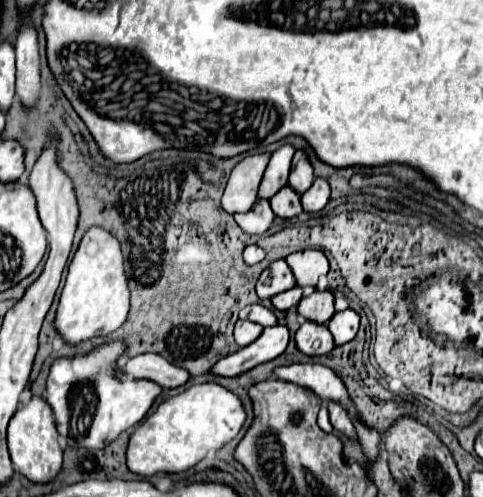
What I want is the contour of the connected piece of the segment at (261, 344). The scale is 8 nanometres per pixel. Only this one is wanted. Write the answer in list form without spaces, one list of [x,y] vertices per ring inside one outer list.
[[[277,324],[273,328],[265,328],[261,338],[257,338],[257,342],[253,342],[245,348],[239,348],[231,356],[225,356],[221,362],[217,362],[217,366],[213,366],[211,374],[239,376],[263,362],[277,358],[279,354],[285,352],[287,344],[289,344],[289,330],[285,326]]]

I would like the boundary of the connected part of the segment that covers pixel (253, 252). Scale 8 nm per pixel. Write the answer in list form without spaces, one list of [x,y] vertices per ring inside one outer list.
[[[251,244],[251,246],[247,246],[247,248],[245,248],[243,258],[245,258],[245,262],[247,262],[247,264],[257,264],[257,262],[261,262],[261,260],[265,258],[265,252],[263,252],[263,248],[259,248],[259,246]]]

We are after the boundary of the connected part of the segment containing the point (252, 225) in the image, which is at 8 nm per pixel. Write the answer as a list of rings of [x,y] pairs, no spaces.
[[[259,198],[253,204],[253,208],[247,210],[247,214],[235,214],[235,222],[247,234],[265,234],[269,230],[269,226],[273,224],[273,218],[275,218],[275,214],[273,214],[269,202],[263,198]]]

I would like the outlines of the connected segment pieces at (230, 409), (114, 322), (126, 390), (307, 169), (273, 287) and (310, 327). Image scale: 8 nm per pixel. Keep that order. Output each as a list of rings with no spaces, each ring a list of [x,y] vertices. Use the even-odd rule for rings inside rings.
[[[197,384],[165,400],[129,438],[127,468],[133,474],[177,474],[199,464],[209,450],[233,440],[245,422],[241,400],[219,384]]]
[[[89,228],[69,264],[69,274],[57,308],[57,332],[69,342],[79,344],[95,336],[117,330],[129,312],[129,286],[125,276],[125,256],[121,242],[103,228]]]
[[[121,340],[99,344],[89,352],[57,358],[51,364],[51,372],[47,378],[45,398],[49,400],[61,446],[85,446],[89,450],[105,448],[113,442],[123,430],[135,426],[149,412],[151,404],[162,392],[162,387],[156,383],[123,376],[119,368],[119,358],[125,354],[127,344]]]
[[[297,150],[293,156],[293,166],[291,166],[291,174],[289,174],[289,186],[303,194],[305,190],[309,190],[309,186],[313,184],[315,176],[313,176],[313,166],[309,162],[309,156],[305,150]]]
[[[277,260],[259,276],[257,296],[261,298],[261,302],[265,302],[265,300],[271,300],[275,294],[291,290],[293,286],[295,286],[295,276],[291,268],[287,266],[285,260]]]
[[[305,322],[301,328],[295,332],[295,344],[297,348],[307,354],[307,356],[323,356],[333,350],[333,336],[325,324],[315,324],[315,322]],[[321,342],[321,346],[315,350],[313,344]]]

